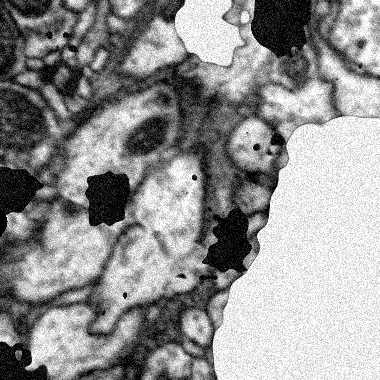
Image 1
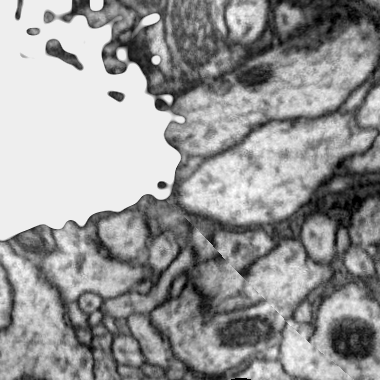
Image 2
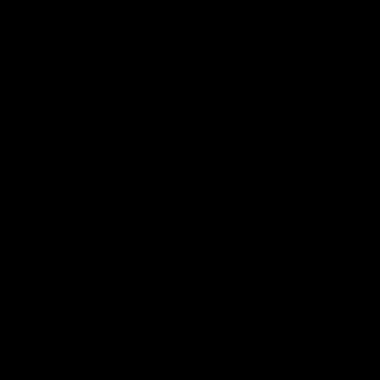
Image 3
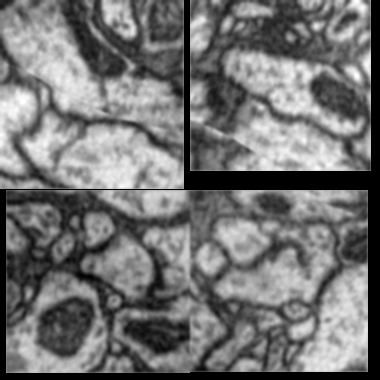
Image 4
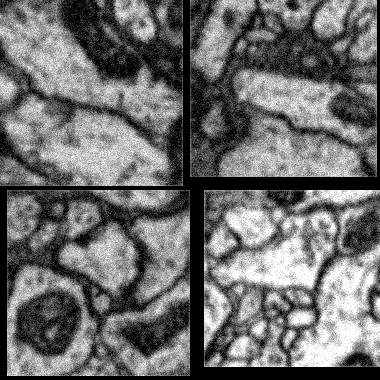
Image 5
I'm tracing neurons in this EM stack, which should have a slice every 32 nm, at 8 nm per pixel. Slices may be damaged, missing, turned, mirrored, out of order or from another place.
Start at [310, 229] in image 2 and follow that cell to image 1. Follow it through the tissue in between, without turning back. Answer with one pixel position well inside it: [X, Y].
[193, 323]

